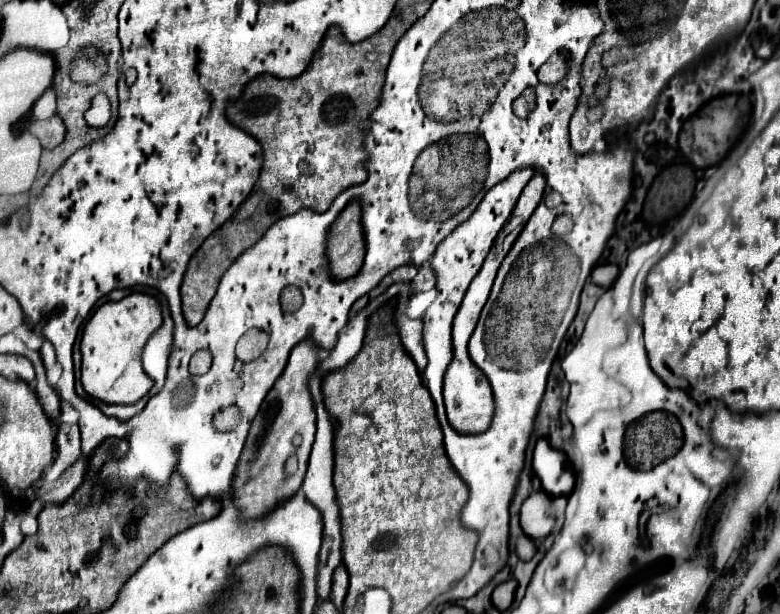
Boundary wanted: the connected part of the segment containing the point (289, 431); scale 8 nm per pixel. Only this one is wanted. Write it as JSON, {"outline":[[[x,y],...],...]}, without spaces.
{"outline":[[[303,339],[293,347],[283,375],[267,393],[251,425],[233,481],[237,505],[245,519],[267,515],[271,507],[289,499],[303,483],[309,449],[315,437],[315,407],[309,393],[309,379],[319,365],[319,351],[321,349],[311,339]]]}

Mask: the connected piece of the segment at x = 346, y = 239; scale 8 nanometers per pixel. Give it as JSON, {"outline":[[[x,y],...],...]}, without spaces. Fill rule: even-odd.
{"outline":[[[357,199],[351,201],[331,225],[327,257],[335,281],[343,281],[359,273],[365,259],[365,237],[361,227],[361,203]]]}

